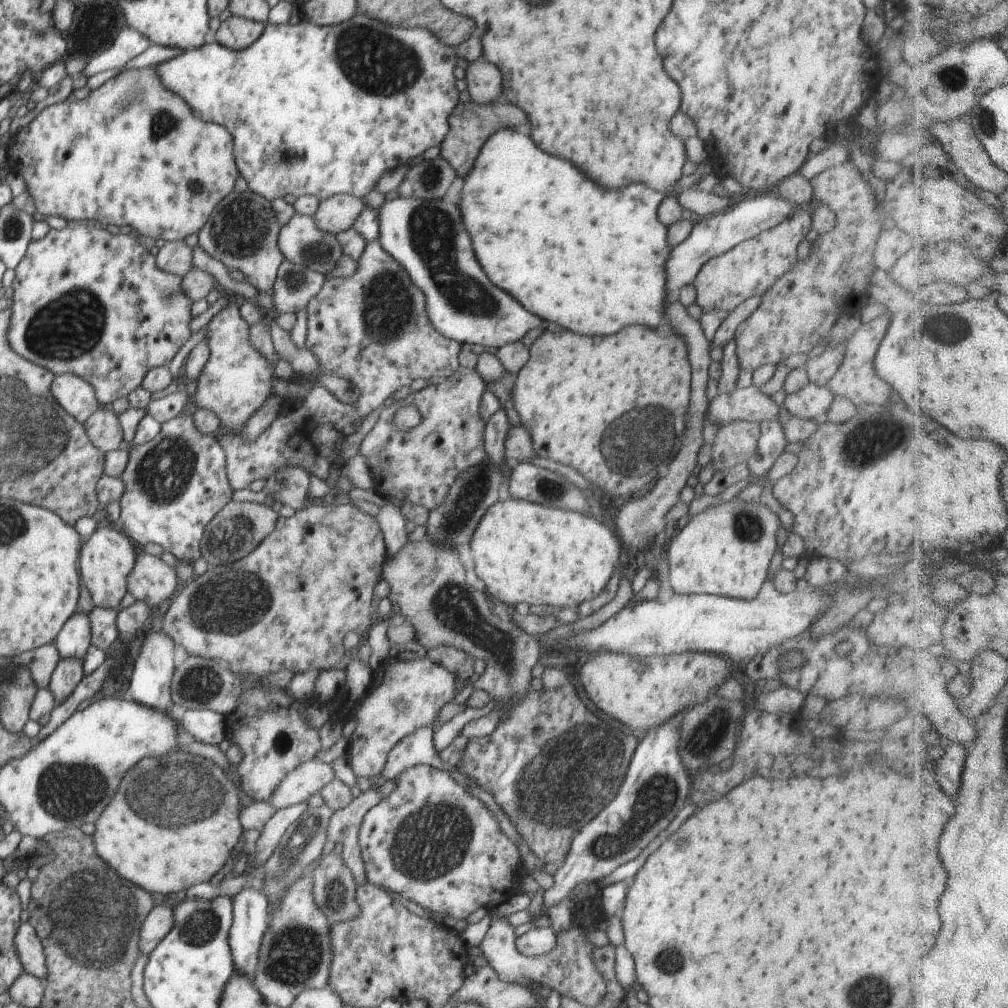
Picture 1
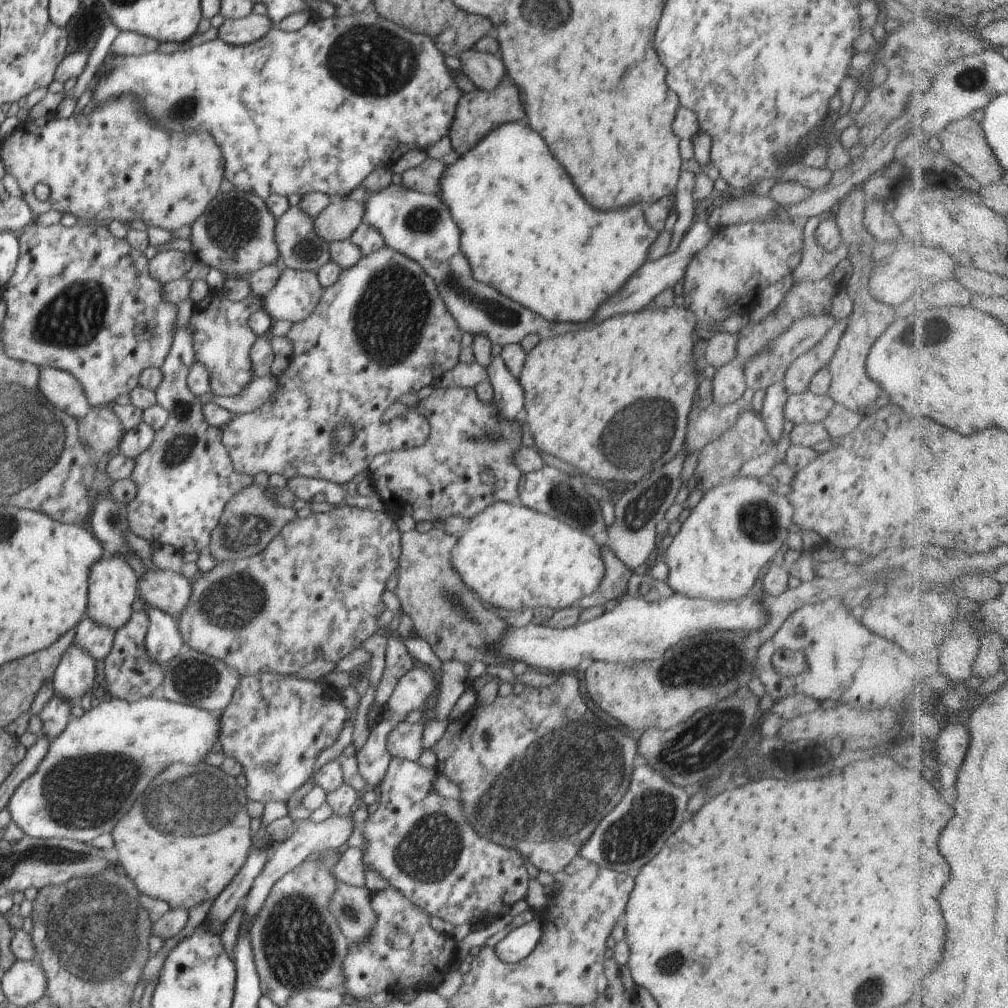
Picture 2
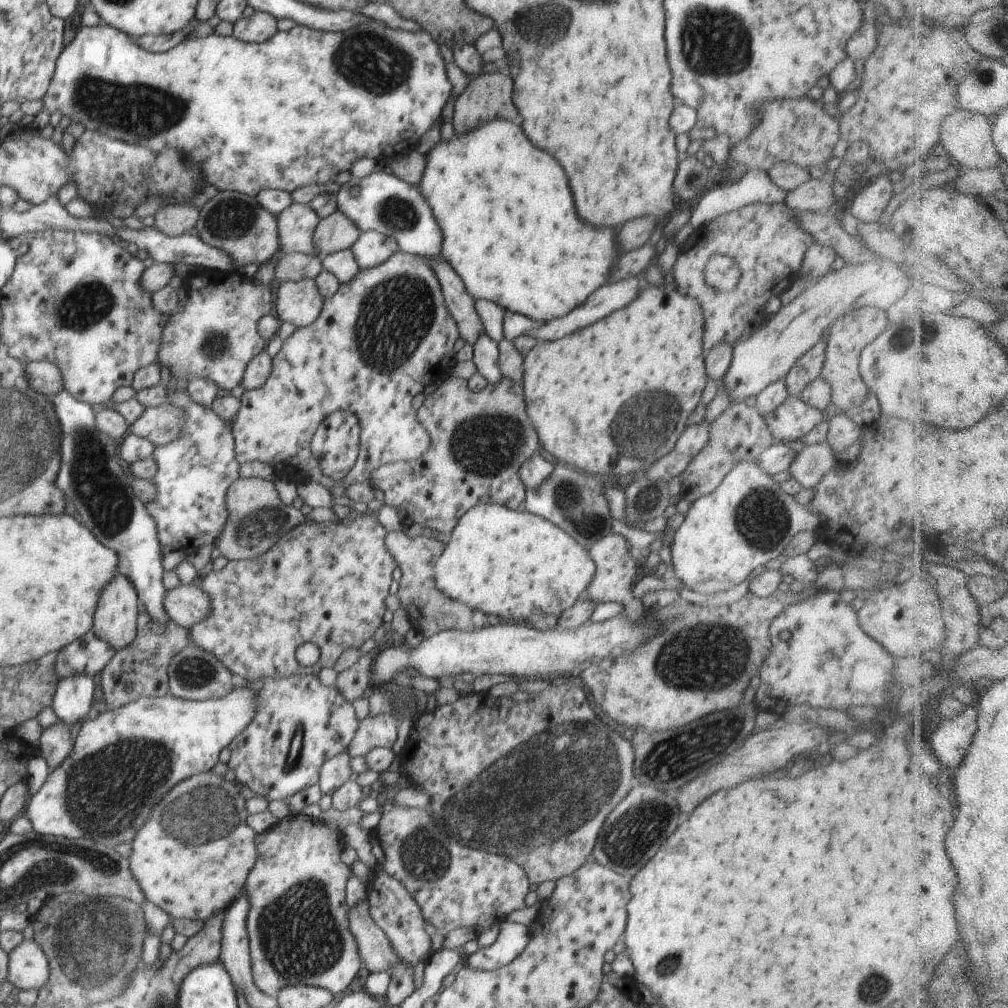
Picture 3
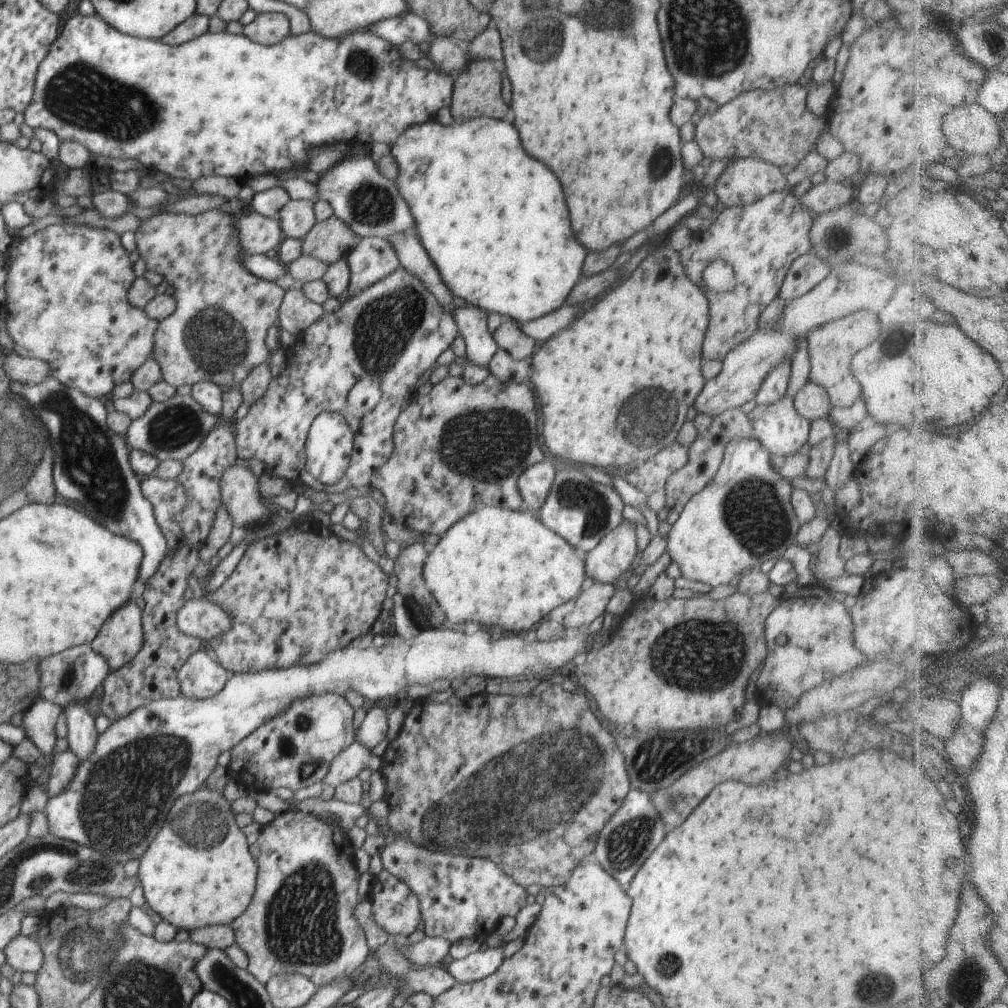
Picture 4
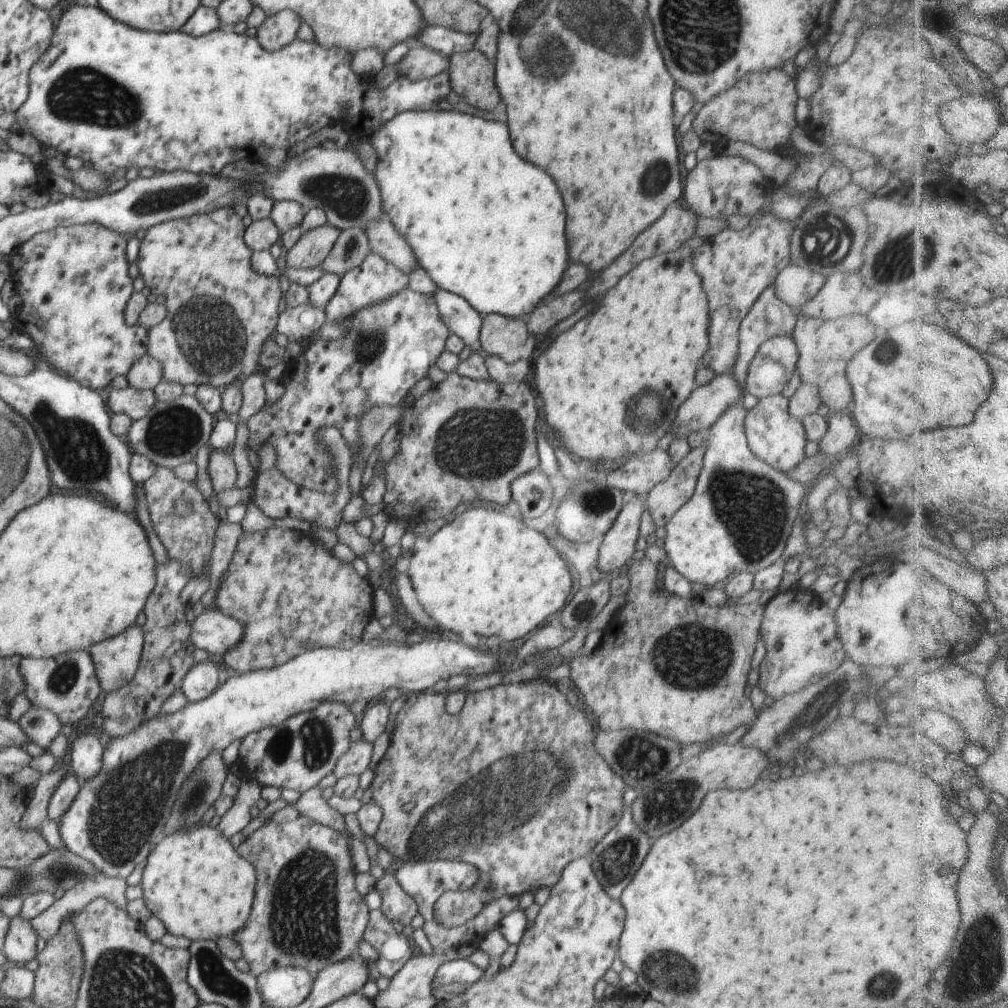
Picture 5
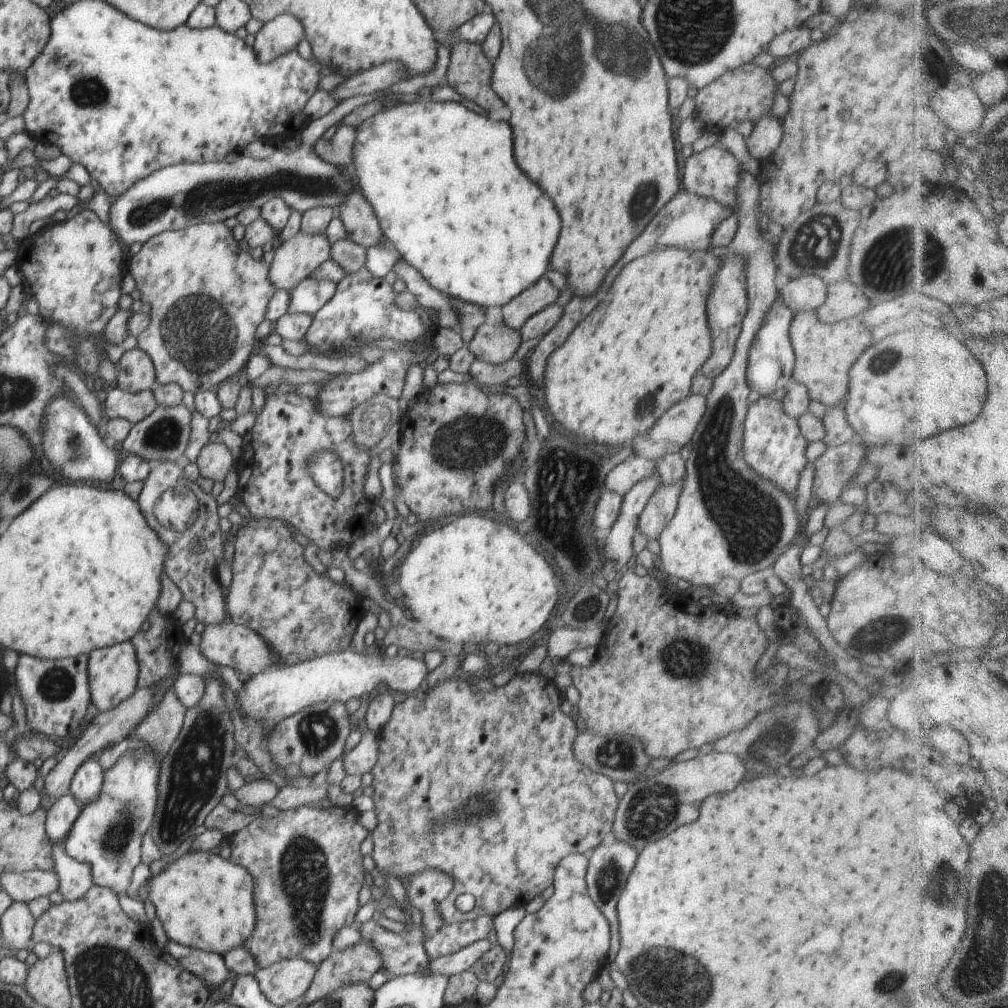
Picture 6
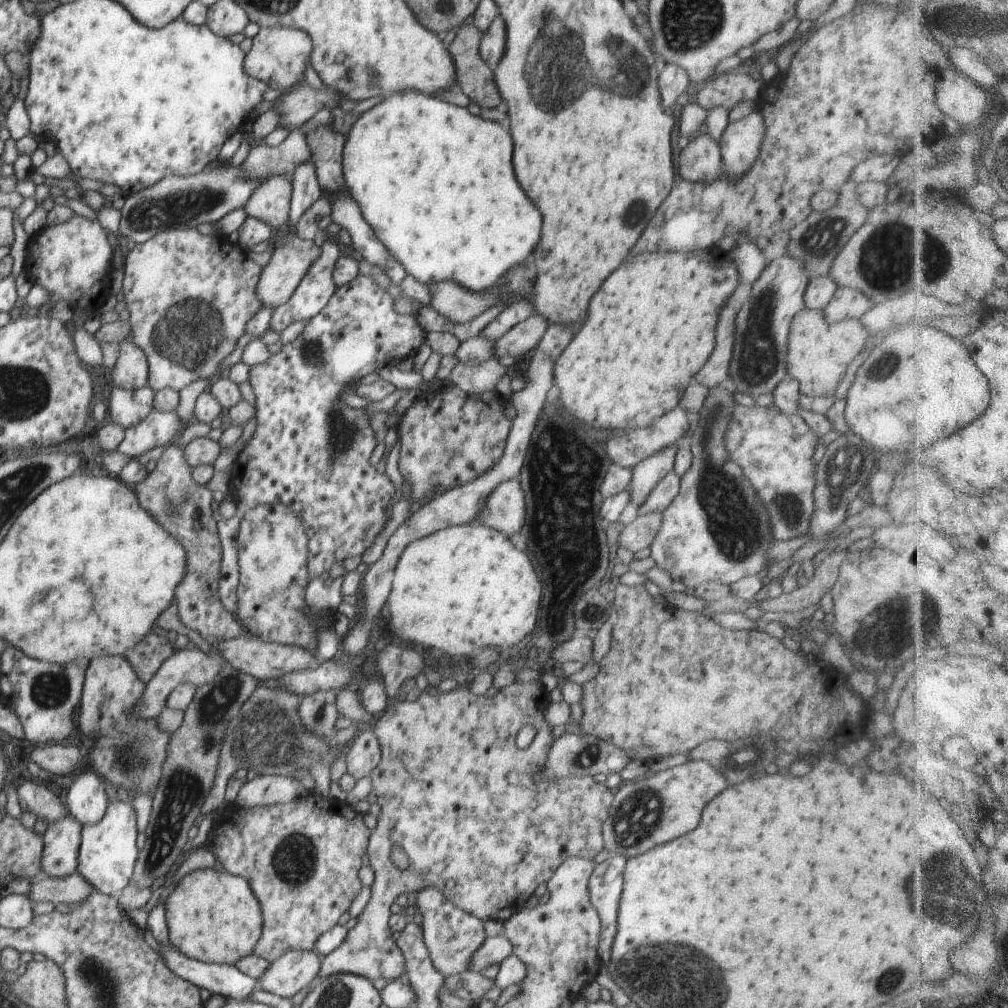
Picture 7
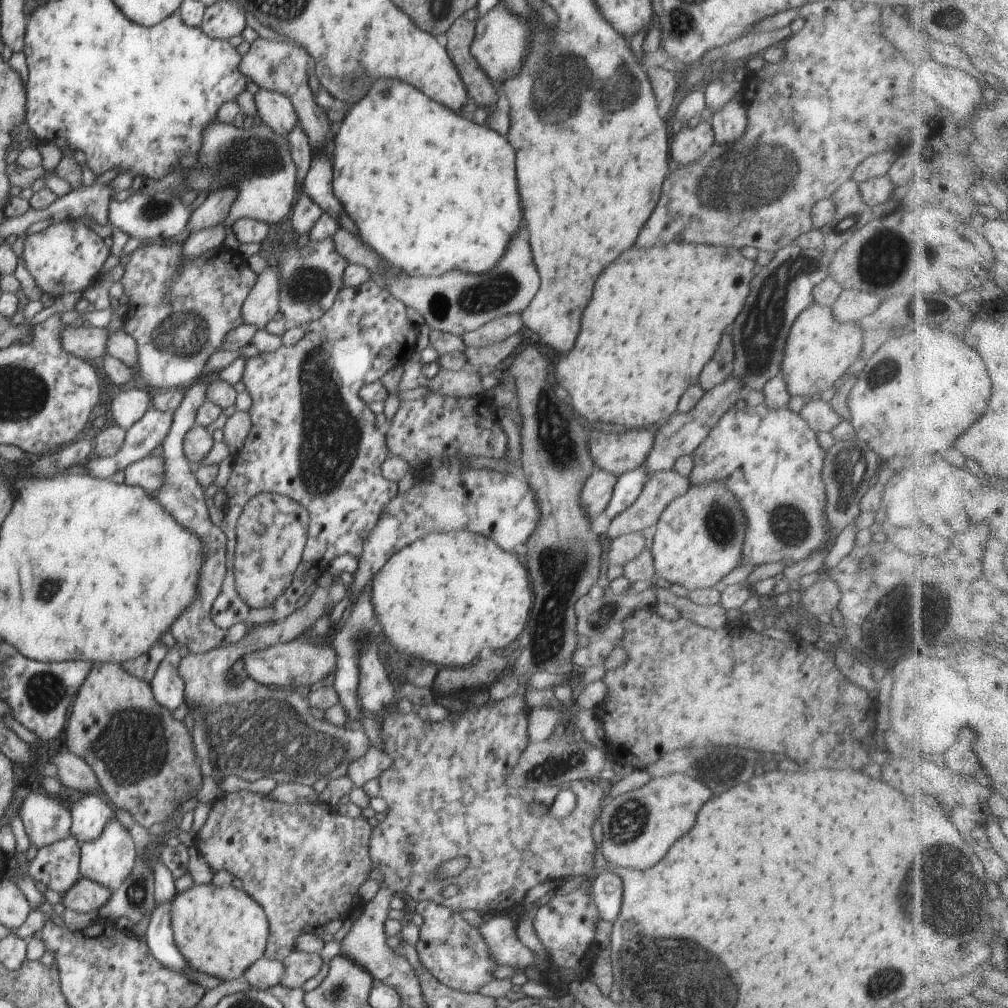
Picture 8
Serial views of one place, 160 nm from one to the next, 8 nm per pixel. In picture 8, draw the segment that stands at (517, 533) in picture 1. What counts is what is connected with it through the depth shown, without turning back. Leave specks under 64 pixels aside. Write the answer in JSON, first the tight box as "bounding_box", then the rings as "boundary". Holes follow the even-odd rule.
{"bounding_box":[370,532,533,667],"boundary":[[[431,532],[393,554],[371,580],[370,598],[379,636],[386,636],[400,654],[410,656],[418,666],[434,662],[439,667],[466,667],[484,648],[501,652],[520,636],[533,593],[524,566],[489,538],[478,533]]]}

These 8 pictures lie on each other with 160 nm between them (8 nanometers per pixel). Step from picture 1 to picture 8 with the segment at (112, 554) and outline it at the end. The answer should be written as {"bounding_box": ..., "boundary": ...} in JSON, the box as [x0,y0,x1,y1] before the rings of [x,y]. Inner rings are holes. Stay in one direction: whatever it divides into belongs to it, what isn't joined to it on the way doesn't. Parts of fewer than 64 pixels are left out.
{"bounding_box":[64,662,203,829],"boundary":[[[96,662],[75,697],[64,730],[66,752],[79,756],[90,765],[99,780],[100,794],[108,802],[128,810],[138,824],[149,829],[152,824],[168,819],[184,802],[200,792],[203,774],[193,738],[183,721],[176,720],[171,711],[156,702],[149,683],[128,674],[116,663]]]}

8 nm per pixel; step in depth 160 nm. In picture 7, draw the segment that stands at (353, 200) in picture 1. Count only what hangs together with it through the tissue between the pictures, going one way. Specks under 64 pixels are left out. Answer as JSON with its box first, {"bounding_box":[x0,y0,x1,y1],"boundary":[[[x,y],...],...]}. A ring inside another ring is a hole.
{"bounding_box":[255,233,321,309],"boundary":[[[291,233],[288,243],[276,249],[268,264],[261,270],[255,293],[263,307],[275,309],[288,302],[288,299],[300,284],[302,277],[320,253],[321,248],[316,246],[313,241],[301,239],[295,233]]]}

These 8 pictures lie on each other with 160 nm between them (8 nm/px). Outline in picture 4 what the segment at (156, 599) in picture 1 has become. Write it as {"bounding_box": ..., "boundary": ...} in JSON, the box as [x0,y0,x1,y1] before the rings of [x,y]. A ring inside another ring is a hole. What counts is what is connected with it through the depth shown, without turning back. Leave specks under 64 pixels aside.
{"bounding_box":[175,597,232,643],"boundary":[[[193,597],[182,603],[176,610],[175,618],[177,628],[183,634],[194,636],[204,643],[226,634],[232,628],[228,614],[204,597]]]}

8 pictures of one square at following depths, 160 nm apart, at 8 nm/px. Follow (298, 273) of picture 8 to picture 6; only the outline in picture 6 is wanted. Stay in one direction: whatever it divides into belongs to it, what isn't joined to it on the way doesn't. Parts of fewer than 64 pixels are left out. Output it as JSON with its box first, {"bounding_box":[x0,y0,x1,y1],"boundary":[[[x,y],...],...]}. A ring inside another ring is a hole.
{"bounding_box":[287,277,336,316],"boundary":[[[306,277],[290,291],[287,312],[305,312],[311,316],[316,314],[334,296],[336,287],[335,282]]]}

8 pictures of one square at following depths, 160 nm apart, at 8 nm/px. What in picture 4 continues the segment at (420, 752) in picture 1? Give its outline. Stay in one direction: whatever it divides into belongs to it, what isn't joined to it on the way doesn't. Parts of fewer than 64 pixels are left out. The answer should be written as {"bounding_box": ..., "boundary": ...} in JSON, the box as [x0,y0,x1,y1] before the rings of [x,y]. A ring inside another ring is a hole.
{"bounding_box":[357,703,388,750],"boundary":[[[377,703],[375,707],[368,706],[366,718],[357,730],[358,742],[368,750],[374,749],[387,738],[388,720],[383,704]]]}

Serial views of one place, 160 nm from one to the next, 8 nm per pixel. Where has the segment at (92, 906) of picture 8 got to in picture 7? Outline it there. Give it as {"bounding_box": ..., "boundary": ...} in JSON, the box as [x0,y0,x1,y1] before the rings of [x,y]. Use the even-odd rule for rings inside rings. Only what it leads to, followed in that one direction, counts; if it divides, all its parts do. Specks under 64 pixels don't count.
{"bounding_box":[27,870,93,906],"boundary":[[[77,870],[63,879],[44,876],[44,880],[31,885],[31,892],[27,895],[33,904],[66,902],[70,906],[79,905],[93,891],[93,886]]]}

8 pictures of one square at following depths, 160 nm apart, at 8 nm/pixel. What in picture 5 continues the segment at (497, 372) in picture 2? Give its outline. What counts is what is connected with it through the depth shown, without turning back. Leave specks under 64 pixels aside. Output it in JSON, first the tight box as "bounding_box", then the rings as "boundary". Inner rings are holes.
{"bounding_box":[430,287,483,351],"boundary":[[[437,287],[430,295],[438,307],[441,321],[451,333],[459,336],[472,351],[481,350],[480,329],[483,319],[467,300]]]}

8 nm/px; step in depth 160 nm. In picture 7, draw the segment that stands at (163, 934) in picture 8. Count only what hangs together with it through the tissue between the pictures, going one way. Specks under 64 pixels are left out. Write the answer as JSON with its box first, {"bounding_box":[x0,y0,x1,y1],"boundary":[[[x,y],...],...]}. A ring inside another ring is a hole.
{"bounding_box":[158,943,258,1001],"boundary":[[[158,943],[159,956],[165,962],[175,975],[181,979],[196,985],[206,994],[221,994],[223,997],[230,996],[233,1000],[241,1001],[247,999],[252,991],[258,989],[258,980],[245,975],[238,967],[234,965],[219,965],[218,963],[205,963],[196,959],[191,959],[177,949],[172,943]]]}

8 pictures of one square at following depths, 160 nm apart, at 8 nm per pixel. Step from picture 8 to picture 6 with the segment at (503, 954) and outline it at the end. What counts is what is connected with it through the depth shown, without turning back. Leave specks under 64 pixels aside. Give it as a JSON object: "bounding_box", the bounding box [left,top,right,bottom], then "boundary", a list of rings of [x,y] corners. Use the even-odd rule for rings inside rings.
{"bounding_box":[430,939,493,977],"boundary":[[[480,939],[467,947],[462,947],[454,954],[430,960],[431,974],[451,977],[462,971],[472,970],[472,964],[476,962],[484,952],[488,952],[493,944],[488,939]]]}

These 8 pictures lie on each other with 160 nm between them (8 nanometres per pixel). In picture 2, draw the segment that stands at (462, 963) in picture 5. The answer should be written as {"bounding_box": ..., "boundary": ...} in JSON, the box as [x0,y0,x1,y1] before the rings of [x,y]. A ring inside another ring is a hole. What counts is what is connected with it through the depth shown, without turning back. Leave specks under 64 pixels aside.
{"bounding_box":[493,917,541,964],"boundary":[[[535,917],[509,932],[493,949],[502,962],[514,964],[526,958],[536,948],[541,934],[540,919]]]}

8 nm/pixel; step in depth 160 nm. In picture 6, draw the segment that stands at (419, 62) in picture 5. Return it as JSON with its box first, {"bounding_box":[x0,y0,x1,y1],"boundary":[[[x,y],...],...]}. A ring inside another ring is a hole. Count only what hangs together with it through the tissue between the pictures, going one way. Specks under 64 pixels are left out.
{"bounding_box":[331,61,410,102],"boundary":[[[398,61],[384,63],[371,69],[356,73],[354,76],[346,77],[331,94],[340,102],[348,102],[348,98],[360,94],[374,94],[384,90],[401,79],[410,78],[407,76],[405,67]]]}

